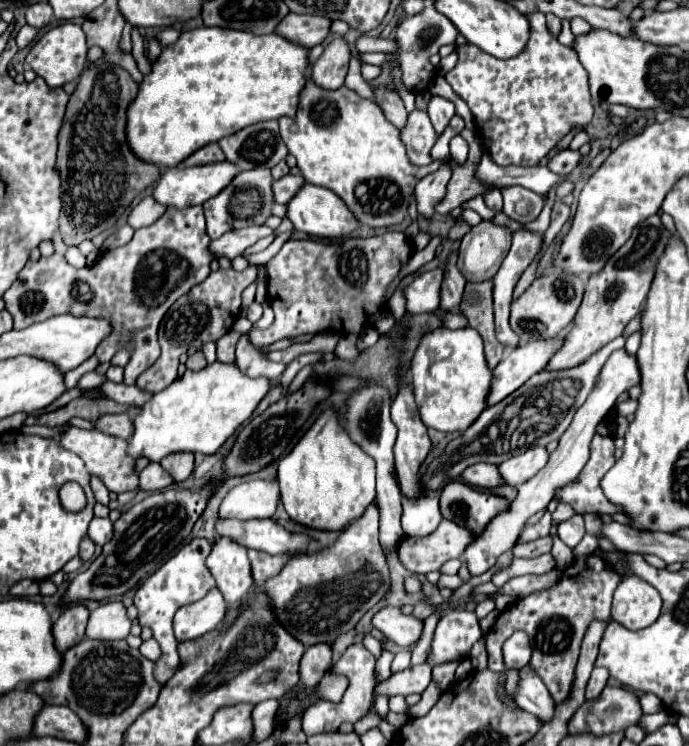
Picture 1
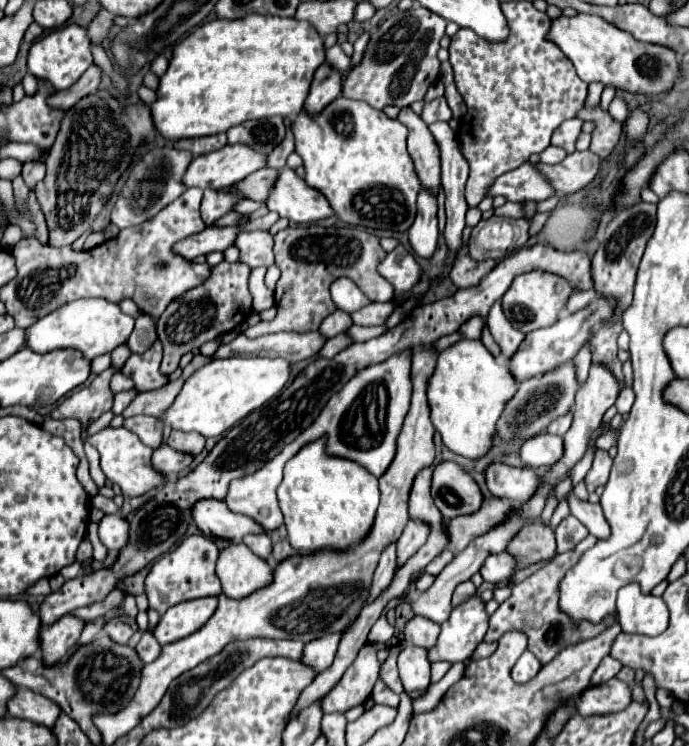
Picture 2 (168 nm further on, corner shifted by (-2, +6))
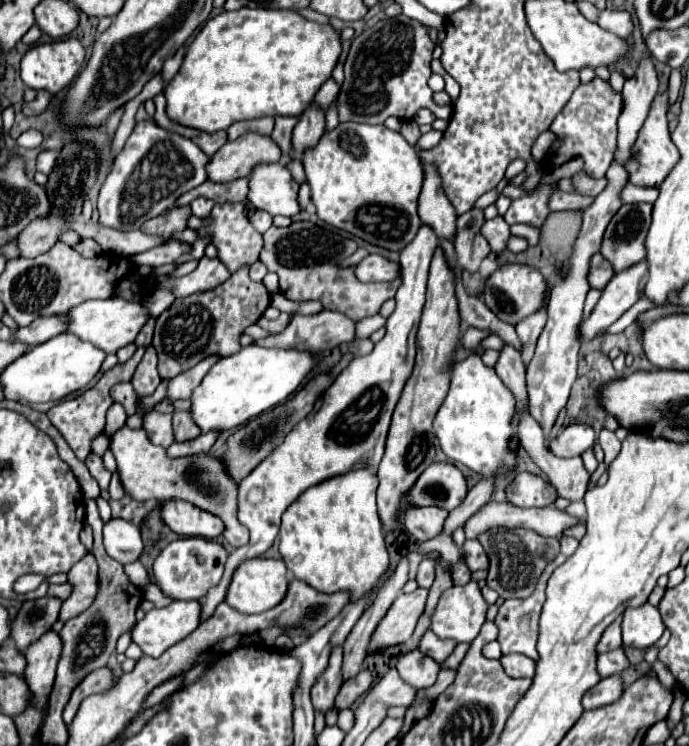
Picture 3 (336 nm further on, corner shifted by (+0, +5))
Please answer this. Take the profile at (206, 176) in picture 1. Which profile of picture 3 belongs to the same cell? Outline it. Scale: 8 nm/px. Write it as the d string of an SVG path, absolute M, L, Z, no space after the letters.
M243 134L233 142L219 148L207 162L209 182L233 182L235 178L245 178L255 168L255 164L281 160L279 146L261 134Z

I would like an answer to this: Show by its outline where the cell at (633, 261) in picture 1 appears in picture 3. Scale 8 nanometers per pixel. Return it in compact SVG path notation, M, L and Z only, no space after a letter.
M623 204L611 218L601 254L611 262L615 272L623 272L645 260L643 240L651 224L651 208L651 204Z

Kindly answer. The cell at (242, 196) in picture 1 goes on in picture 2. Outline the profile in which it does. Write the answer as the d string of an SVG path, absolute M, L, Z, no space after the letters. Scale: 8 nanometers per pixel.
M207 189L201 201L201 219L205 221L205 225L211 225L215 219L229 213L233 203L237 203L237 197L233 197L233 193L221 193L221 191Z

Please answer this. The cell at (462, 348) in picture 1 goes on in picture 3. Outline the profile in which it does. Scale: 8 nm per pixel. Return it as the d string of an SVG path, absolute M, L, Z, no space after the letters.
M477 354L455 362L451 370L449 394L433 422L441 450L451 460L465 464L481 476L489 476L499 468L503 468L501 474L511 472L515 468L515 456L509 454L513 408L515 396L495 374L495 368L485 366Z

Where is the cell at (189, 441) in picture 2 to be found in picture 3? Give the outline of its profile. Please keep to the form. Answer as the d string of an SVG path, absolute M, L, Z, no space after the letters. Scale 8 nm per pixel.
M189 412L173 414L173 430L175 430L175 440L177 442L187 442L187 440L197 438L201 434L201 430L193 424Z

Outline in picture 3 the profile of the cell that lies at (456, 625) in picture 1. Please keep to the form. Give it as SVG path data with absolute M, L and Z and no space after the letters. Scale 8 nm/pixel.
M471 580L465 586L451 586L439 598L431 630L439 638L451 638L457 644L469 644L475 640L485 622L487 606L489 604L481 596L477 582Z

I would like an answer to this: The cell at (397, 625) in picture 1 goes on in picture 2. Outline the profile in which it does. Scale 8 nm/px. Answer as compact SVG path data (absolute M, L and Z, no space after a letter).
M413 617L405 627L405 643L431 649L437 643L439 625L427 617Z

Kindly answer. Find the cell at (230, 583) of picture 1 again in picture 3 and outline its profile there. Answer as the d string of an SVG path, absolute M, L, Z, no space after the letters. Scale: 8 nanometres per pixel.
M251 558L235 570L235 576L231 578L231 584L227 588L225 602L235 608L241 614L259 614L273 606L277 606L287 592L287 568L283 560L273 558Z

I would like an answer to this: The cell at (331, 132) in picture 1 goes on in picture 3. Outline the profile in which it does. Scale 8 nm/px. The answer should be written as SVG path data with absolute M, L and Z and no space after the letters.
M341 122L337 128L323 134L323 138L311 146L311 150L303 152L305 176L311 186L311 200L317 208L317 216L327 224L347 230L375 246L401 252L407 242L417 234L421 220L417 214L417 196L423 184L423 166L419 154L407 140L383 124L357 124L357 122Z

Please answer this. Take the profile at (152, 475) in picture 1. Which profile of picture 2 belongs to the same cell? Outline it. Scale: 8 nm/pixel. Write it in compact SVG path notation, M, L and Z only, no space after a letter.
M161 445L153 453L153 467L157 467L163 475L181 473L185 467L189 467L193 461L193 455L181 453L169 445Z

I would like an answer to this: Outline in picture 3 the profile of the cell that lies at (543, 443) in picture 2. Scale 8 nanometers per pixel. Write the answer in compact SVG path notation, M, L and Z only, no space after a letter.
M571 424L565 428L563 434L559 434L549 442L549 450L559 458L579 456L593 446L593 440L595 432L589 424Z

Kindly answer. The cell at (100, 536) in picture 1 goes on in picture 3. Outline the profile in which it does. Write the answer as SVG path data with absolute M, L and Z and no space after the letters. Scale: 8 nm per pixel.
M111 518L103 526L103 542L107 554L121 564L135 562L143 552L143 540L139 528L121 518Z

